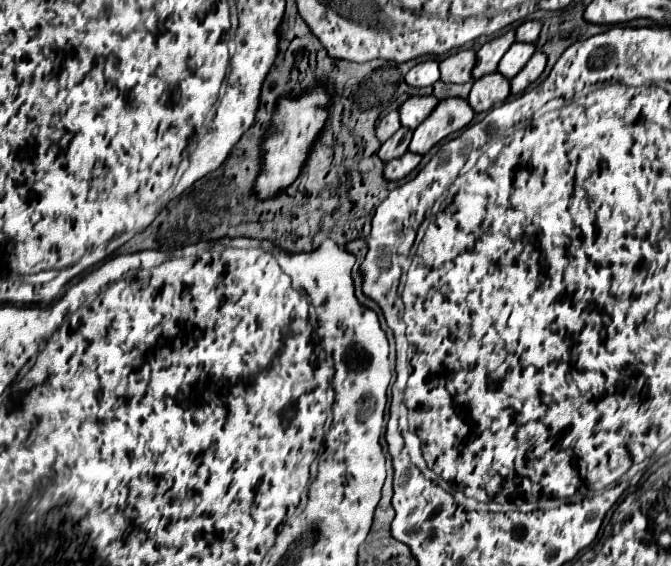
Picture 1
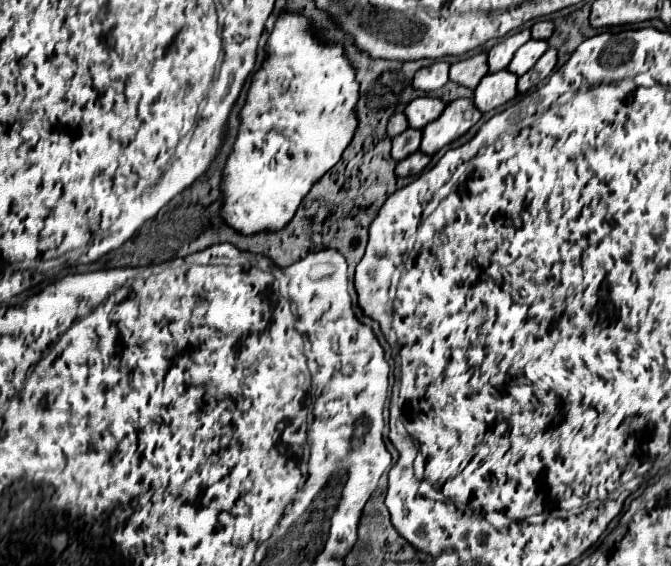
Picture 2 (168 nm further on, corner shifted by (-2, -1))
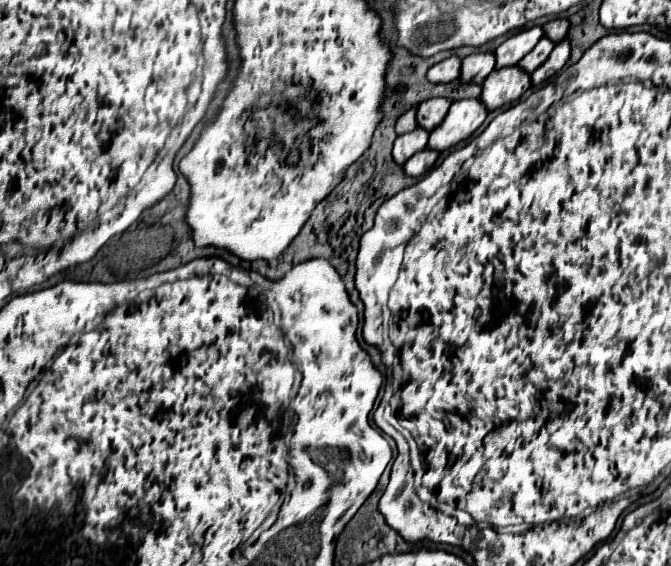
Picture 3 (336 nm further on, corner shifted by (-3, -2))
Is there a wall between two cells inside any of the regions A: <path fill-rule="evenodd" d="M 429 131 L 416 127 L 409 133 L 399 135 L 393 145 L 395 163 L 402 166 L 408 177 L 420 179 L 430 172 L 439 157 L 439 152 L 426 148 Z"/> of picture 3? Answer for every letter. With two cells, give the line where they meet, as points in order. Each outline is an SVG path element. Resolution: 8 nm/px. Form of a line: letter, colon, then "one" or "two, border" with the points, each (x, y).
A: two, border (426, 148), (412, 154), (402, 166)

